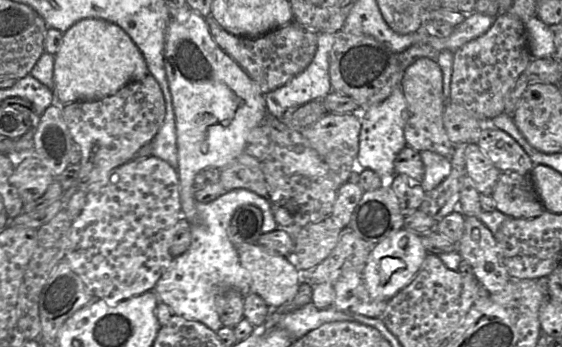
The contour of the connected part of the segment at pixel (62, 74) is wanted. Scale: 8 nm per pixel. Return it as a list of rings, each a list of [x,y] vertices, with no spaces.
[[[86,18],[63,34],[61,47],[54,55],[53,92],[60,105],[100,100],[148,74],[142,53],[121,27],[105,20]]]

